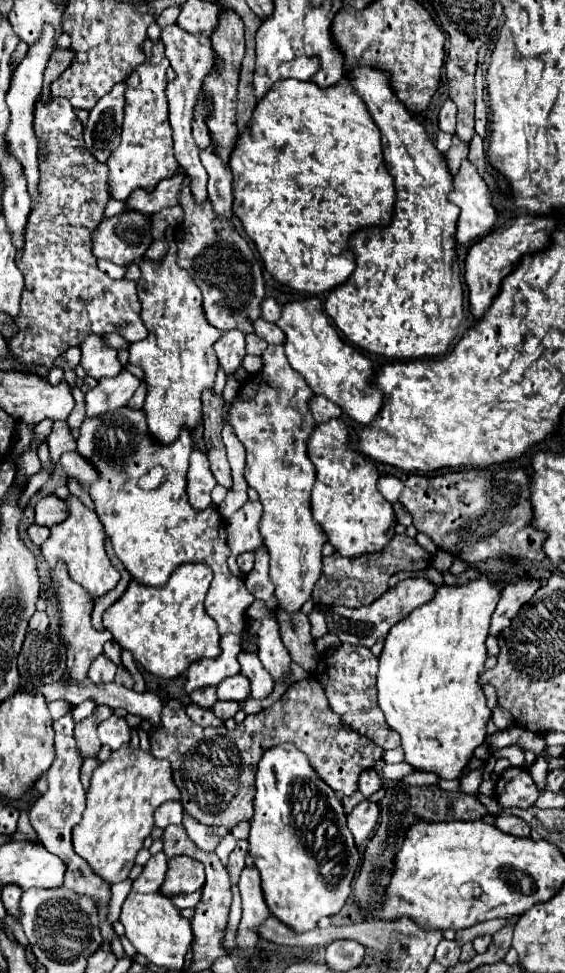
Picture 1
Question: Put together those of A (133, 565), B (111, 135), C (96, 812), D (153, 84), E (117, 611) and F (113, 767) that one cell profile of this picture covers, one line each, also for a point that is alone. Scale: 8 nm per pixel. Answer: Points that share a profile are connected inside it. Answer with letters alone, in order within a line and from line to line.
A
B
C F
D
E

